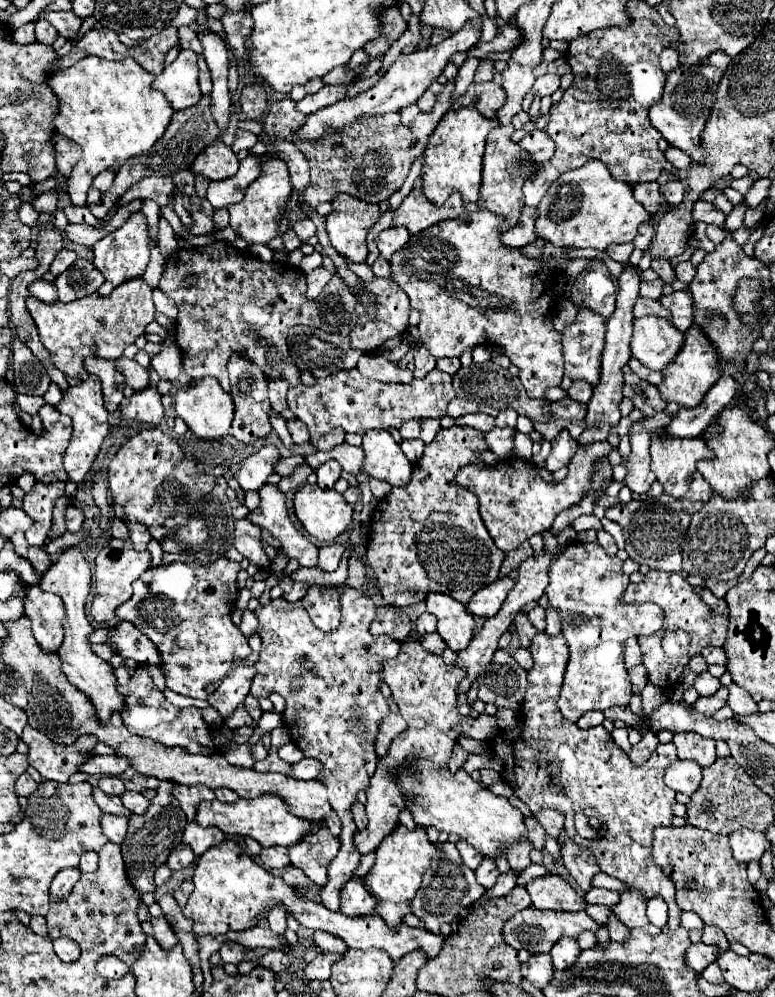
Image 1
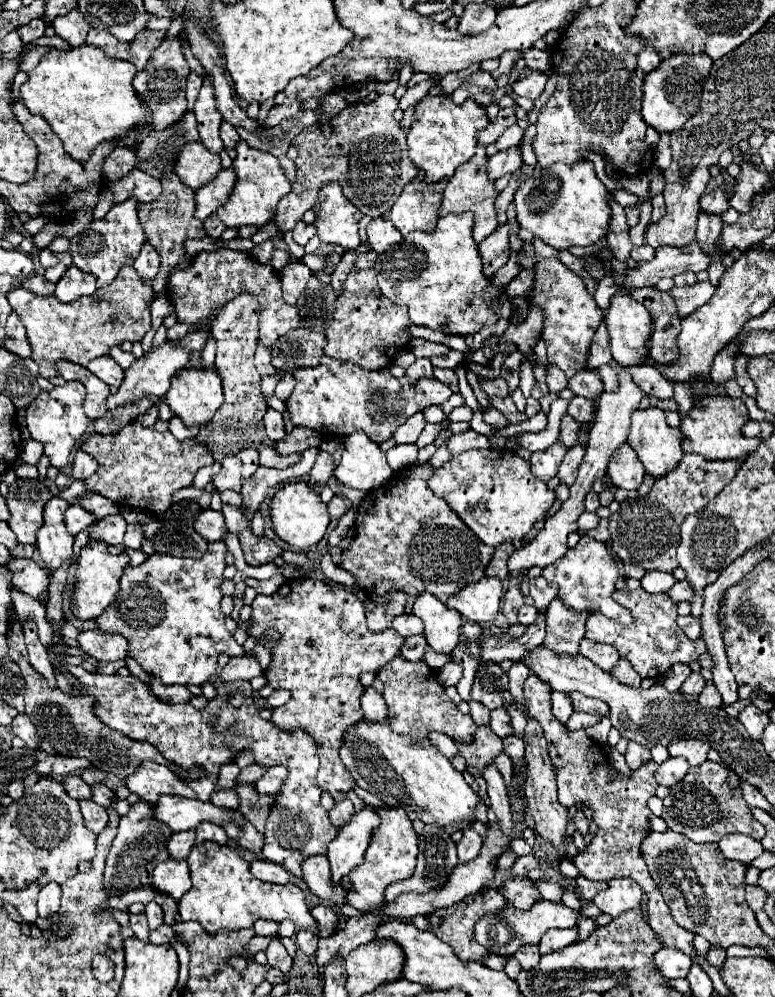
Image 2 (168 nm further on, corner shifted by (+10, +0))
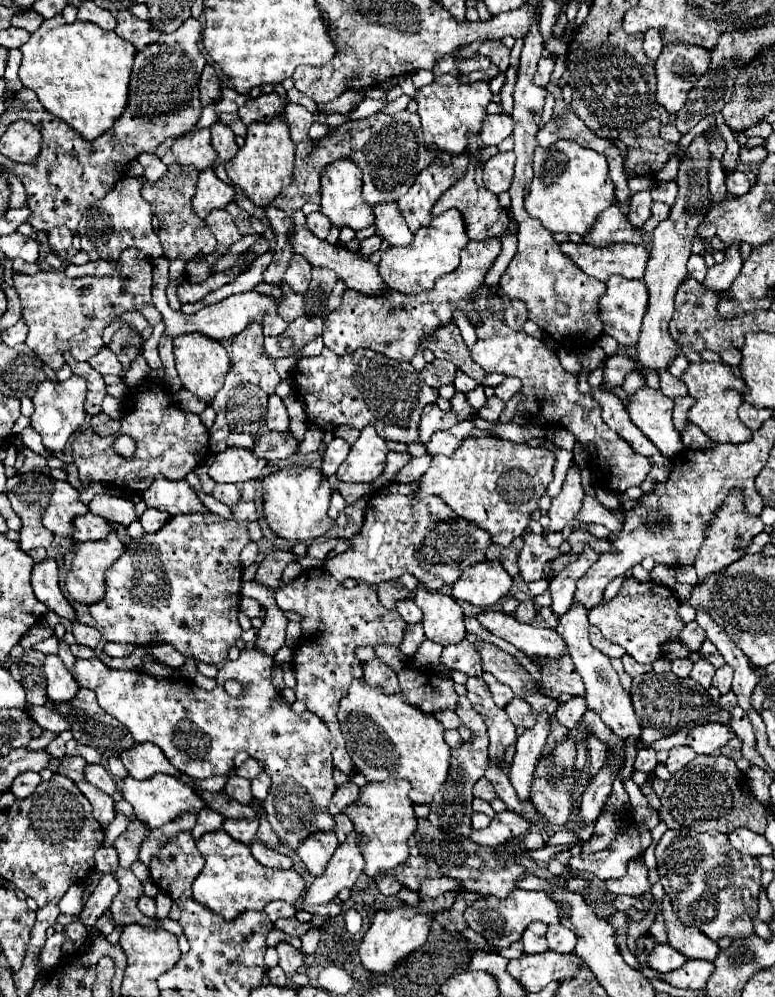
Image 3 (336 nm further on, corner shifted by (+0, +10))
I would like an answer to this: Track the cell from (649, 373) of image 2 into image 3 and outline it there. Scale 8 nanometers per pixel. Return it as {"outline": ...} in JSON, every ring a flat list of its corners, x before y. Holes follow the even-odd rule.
{"outline":[[663,371,663,373,659,373,659,375,661,375,661,391,663,391,669,399,687,395,687,385,685,385,681,379,673,377,669,371]]}

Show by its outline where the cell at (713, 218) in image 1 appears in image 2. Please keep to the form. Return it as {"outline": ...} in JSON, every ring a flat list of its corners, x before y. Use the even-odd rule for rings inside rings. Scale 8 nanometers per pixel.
{"outline":[[723,191,707,193,707,195,703,195,700,199,700,210,707,214,721,215,729,208,729,197]]}

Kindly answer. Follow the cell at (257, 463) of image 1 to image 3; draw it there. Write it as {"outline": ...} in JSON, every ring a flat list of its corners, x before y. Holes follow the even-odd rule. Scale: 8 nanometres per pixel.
{"outline":[[227,449,215,455,209,477,217,483,239,483,261,479,267,463,259,461,249,449]]}

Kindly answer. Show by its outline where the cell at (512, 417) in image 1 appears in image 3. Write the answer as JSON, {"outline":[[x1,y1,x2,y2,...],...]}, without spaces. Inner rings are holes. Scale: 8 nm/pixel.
{"outline":[[489,397,489,399,487,399,487,405,481,407,481,409,477,411,477,415,479,415,481,419,485,419,485,421,497,421,499,415,501,415,501,411,503,411,503,407,505,407,505,403,503,403,501,399]]}

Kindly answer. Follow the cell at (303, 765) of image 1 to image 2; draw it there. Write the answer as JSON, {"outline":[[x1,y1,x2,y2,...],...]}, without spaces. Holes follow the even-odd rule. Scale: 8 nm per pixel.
{"outline":[[275,765,255,783,255,787,257,787,259,793,267,793,267,795,277,793,277,789,283,787,285,779,287,779,287,767,285,765]]}

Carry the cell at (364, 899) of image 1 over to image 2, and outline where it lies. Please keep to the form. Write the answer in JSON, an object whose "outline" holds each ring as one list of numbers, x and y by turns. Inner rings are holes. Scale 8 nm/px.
{"outline":[[317,855,317,859,307,859,301,867,305,871,305,883,311,893,335,907,343,907,347,903,349,891,331,881,331,867,327,857]]}

